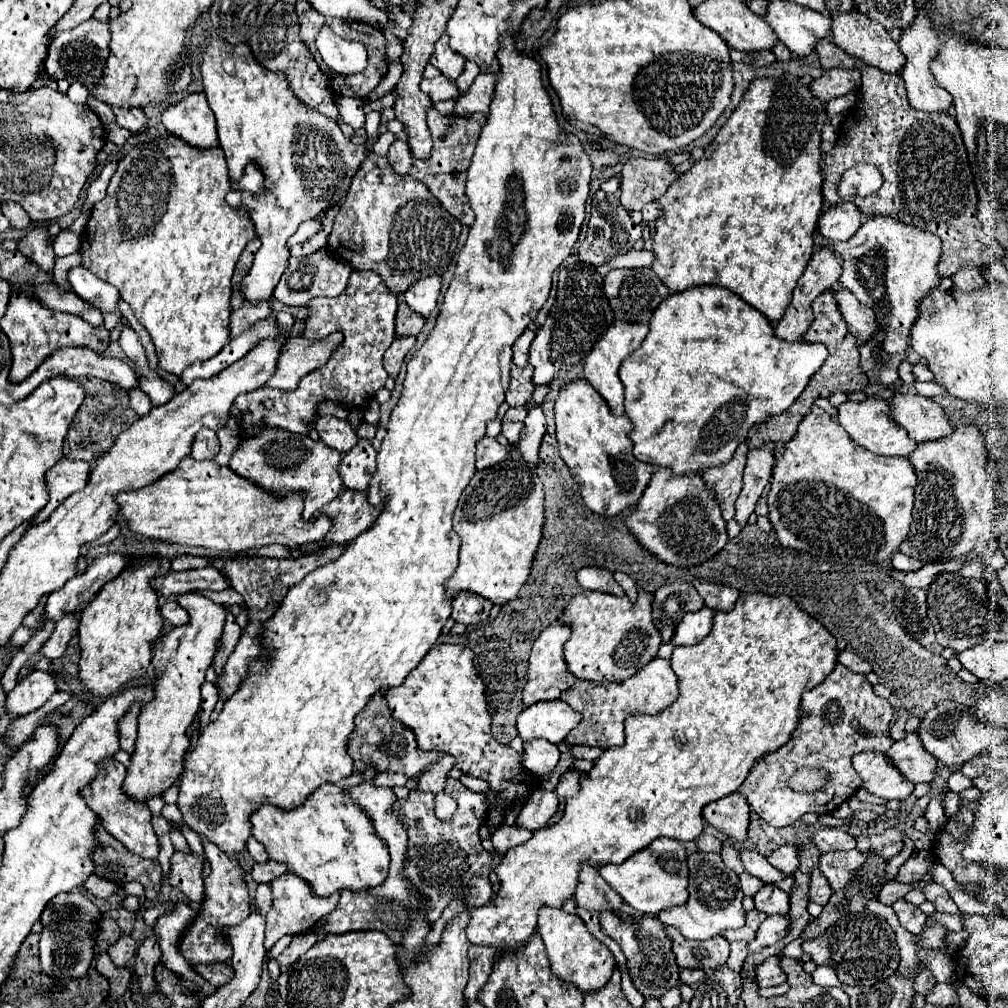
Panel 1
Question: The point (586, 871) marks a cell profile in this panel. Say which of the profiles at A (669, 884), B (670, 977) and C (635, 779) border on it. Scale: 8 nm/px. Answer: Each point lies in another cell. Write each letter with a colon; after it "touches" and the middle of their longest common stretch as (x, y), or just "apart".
A: touches (609, 885)
B: touches (608, 910)
C: touches (578, 872)

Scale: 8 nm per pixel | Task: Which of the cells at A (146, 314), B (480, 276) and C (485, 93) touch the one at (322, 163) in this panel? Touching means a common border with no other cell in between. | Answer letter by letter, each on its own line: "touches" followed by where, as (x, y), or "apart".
A: touches (242, 191)
B: apart
C: apart

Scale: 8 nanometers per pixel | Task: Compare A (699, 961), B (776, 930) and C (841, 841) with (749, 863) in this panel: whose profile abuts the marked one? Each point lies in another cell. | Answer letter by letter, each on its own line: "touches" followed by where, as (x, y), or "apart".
A: apart
B: apart
C: apart

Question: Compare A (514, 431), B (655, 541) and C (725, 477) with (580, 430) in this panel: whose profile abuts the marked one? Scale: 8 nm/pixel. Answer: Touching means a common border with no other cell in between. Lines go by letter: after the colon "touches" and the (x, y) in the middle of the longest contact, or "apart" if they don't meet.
A: apart
B: touches (645, 489)
C: apart

